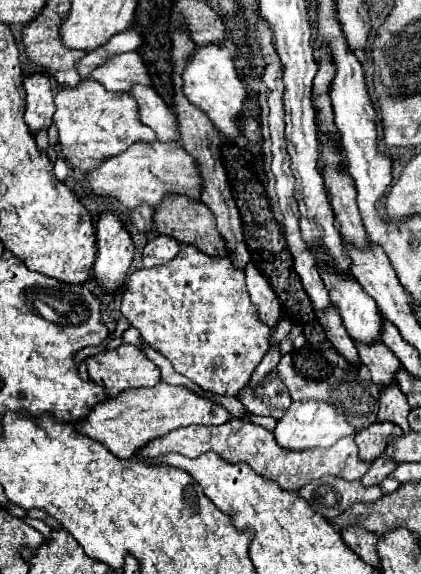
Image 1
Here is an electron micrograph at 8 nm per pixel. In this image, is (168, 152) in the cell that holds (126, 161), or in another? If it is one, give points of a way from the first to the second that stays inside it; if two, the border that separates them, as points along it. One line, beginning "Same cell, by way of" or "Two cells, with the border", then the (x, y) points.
Same cell, by way of (167, 155)

